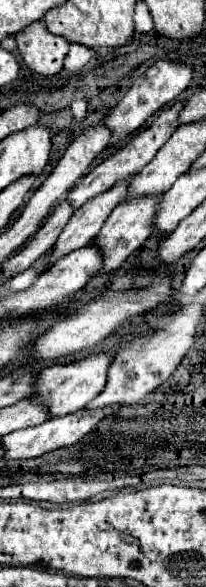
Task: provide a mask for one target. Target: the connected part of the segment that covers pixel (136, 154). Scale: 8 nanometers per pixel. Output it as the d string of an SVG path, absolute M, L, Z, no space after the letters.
M175 103L171 109L161 111L161 113L155 117L155 121L153 121L153 125L151 125L149 129L145 129L143 133L137 133L127 145L123 145L123 147L121 147L119 151L115 151L109 159L105 159L105 161L99 163L95 169L91 169L91 171L89 171L81 181L77 181L77 185L69 191L67 203L69 203L73 209L79 209L83 203L87 203L89 199L93 199L93 197L97 197L97 195L109 191L109 187L115 187L119 181L127 181L127 179L131 179L133 175L137 175L137 171L141 171L141 167L145 167L145 165L155 157L155 153L159 151L159 147L173 135L173 129L175 129L175 125L177 125L177 113L181 111L181 107L183 107L183 103Z

